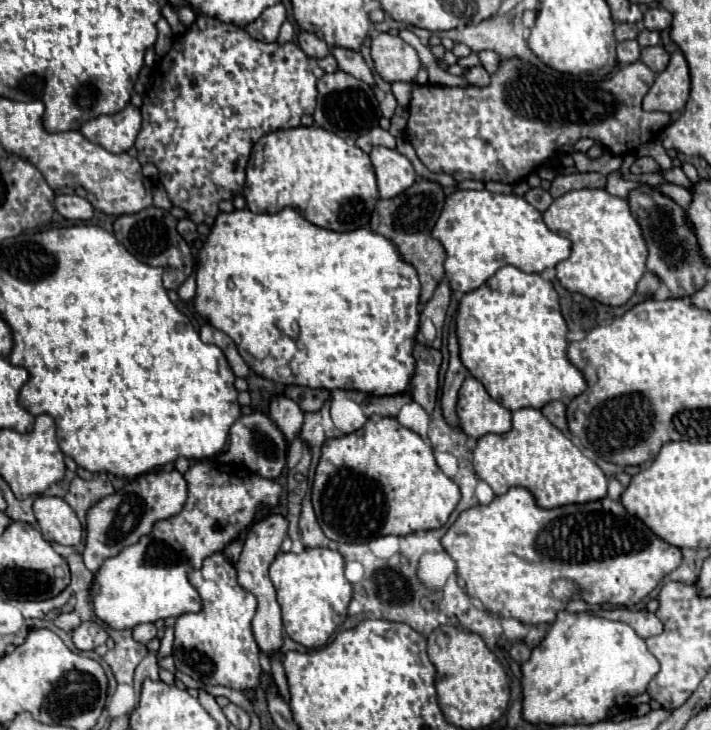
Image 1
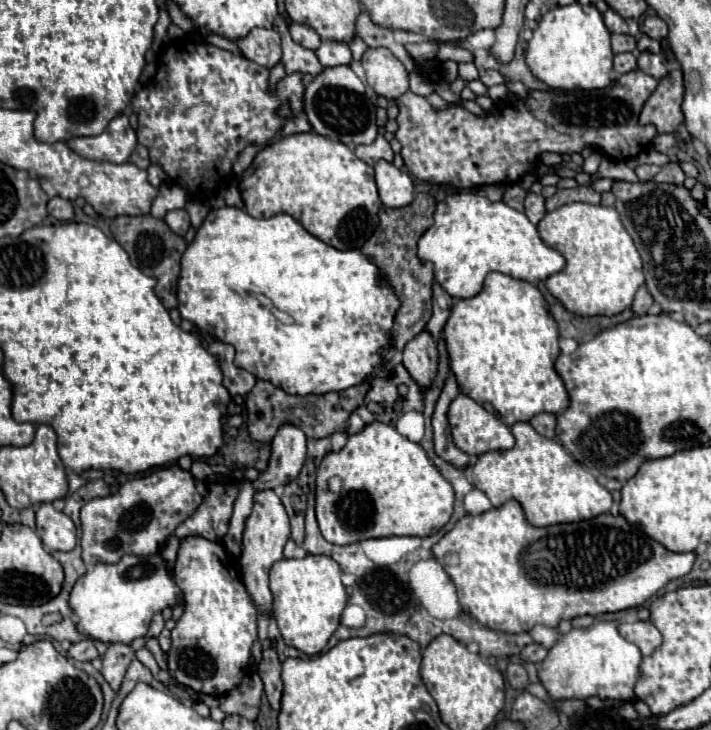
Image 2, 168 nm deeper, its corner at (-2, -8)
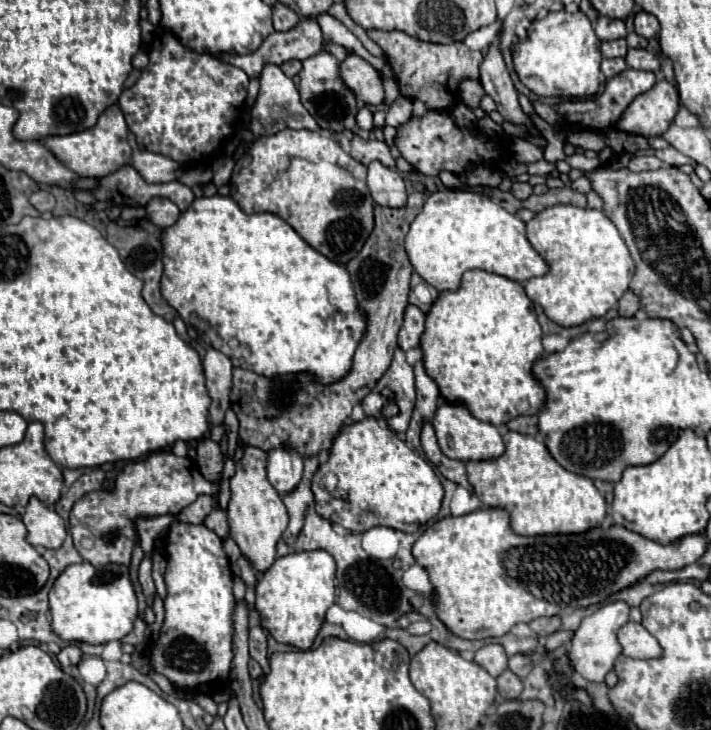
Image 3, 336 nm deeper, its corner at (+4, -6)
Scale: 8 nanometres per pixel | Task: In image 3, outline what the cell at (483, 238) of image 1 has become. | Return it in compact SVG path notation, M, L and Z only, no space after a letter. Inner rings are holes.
M440 190L440 192L430 194L422 212L412 220L404 246L406 246L406 254L408 254L414 270L422 276L422 280L426 280L438 292L456 290L460 286L462 274L472 268L494 272L494 274L510 278L514 282L526 282L534 276L544 276L548 272L548 266L542 260L542 256L526 240L524 222L518 216L506 212L502 206L494 204L492 200L488 200L486 196L480 196L476 192Z

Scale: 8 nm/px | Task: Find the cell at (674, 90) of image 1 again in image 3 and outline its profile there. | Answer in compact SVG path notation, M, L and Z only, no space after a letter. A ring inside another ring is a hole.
M660 80L648 92L636 96L628 104L624 114L616 122L616 128L646 138L662 136L672 124L678 108L680 108L680 98L676 86L668 80Z

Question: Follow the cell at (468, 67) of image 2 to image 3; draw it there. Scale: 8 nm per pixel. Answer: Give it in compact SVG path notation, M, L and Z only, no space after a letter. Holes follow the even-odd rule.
M466 80L462 82L460 86L460 96L462 96L462 102L468 106L468 108L478 108L480 106L480 98L484 96L484 88L480 82L474 82L474 80Z

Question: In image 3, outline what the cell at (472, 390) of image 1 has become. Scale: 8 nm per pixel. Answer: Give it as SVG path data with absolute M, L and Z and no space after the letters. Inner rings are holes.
M444 404L436 410L436 416L432 420L436 438L438 438L438 446L442 450L444 456L452 458L452 460L492 460L498 458L504 452L504 442L502 442L502 434L496 426L476 420L464 406L460 404Z

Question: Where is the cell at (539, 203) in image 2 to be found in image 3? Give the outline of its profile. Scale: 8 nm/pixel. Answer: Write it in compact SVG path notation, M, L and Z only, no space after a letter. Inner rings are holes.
M514 182L510 192L518 198L518 200L526 200L530 194L532 194L532 186L526 184L526 182Z

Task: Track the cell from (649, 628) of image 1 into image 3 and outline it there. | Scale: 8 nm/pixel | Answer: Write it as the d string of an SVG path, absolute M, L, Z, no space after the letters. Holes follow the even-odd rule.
M636 622L624 624L618 634L616 634L622 654L630 658L658 658L662 654L662 648L658 646L658 640L642 626Z

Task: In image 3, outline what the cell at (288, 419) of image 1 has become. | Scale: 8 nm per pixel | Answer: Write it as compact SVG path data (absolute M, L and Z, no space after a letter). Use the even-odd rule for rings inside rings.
M276 448L268 452L268 480L280 496L290 494L302 478L302 458L290 448Z

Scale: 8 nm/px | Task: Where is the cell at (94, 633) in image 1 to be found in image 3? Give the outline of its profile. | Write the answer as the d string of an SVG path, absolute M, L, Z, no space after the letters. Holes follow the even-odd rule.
M66 646L58 654L58 662L62 666L72 666L72 664L78 664L80 662L80 656L82 656L82 652L80 652L78 646Z

